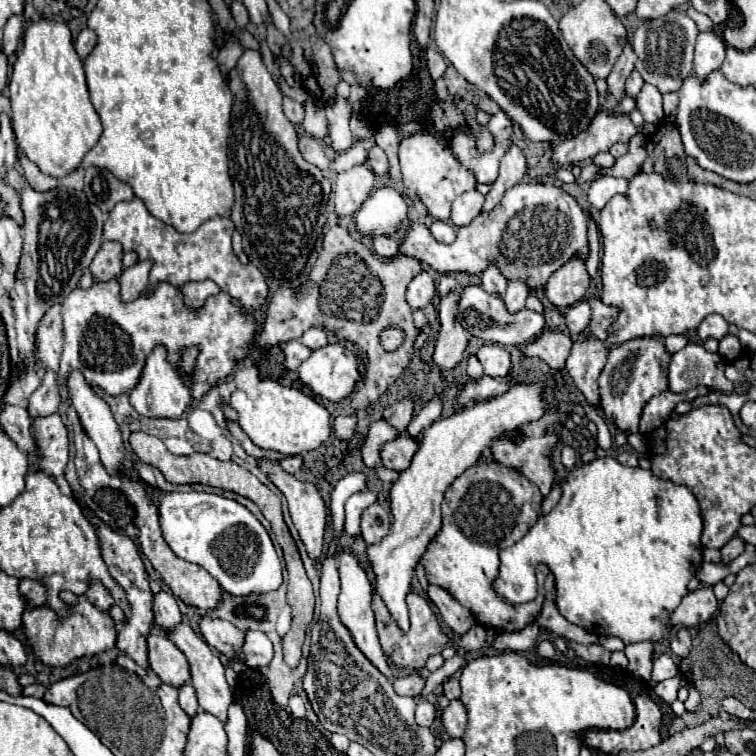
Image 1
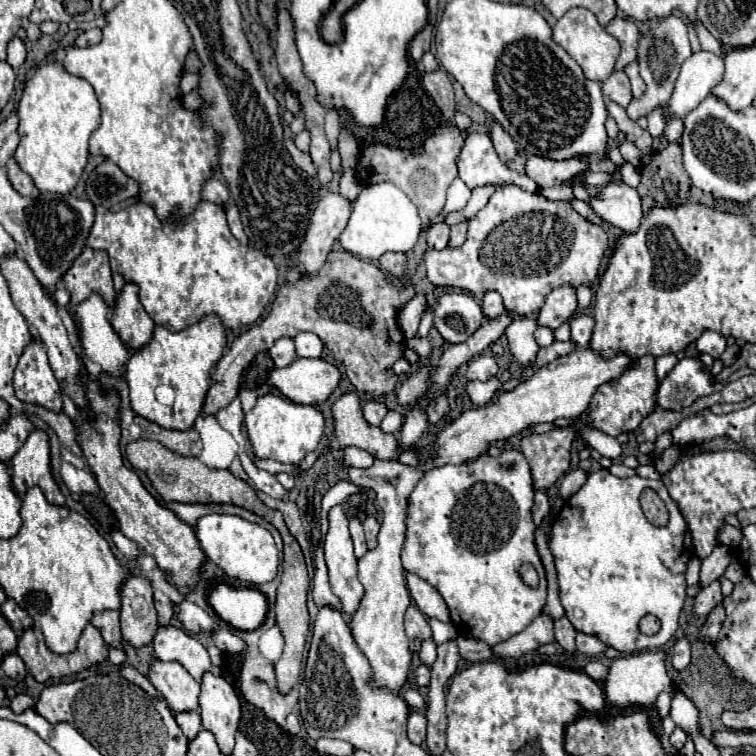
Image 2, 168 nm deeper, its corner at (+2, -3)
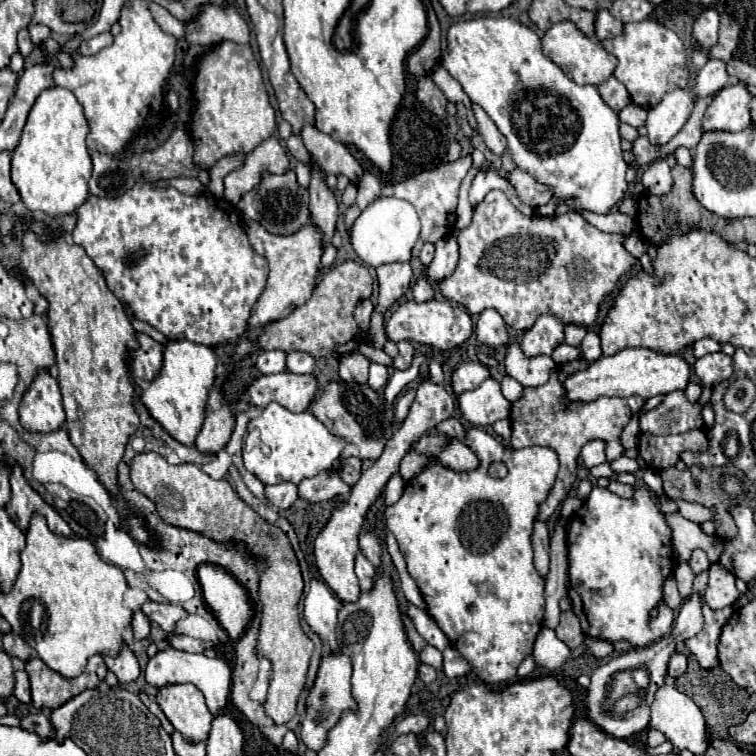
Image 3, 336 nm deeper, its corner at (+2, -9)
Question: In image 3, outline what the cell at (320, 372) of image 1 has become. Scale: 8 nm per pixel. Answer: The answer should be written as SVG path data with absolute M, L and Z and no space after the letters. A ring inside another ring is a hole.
M288 371L276 373L276 375L262 375L258 377L250 387L248 387L248 403L250 407L258 407L264 409L270 401L280 403L282 407L286 407L292 413L300 413L308 409L308 403L316 397L316 379L312 375L294 375Z

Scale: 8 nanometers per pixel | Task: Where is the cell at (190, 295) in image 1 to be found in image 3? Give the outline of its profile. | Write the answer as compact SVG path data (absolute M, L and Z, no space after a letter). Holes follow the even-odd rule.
M170 341L164 347L164 367L160 377L156 377L148 389L142 391L142 403L148 407L150 415L182 445L192 447L196 435L204 423L208 389L216 379L218 357L212 347L198 345L192 341Z

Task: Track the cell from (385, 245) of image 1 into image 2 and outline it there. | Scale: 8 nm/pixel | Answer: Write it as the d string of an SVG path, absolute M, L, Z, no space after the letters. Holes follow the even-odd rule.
M384 253L378 261L380 261L382 269L388 271L390 275L400 277L400 275L404 273L404 267L406 267L406 257L404 257L404 253Z

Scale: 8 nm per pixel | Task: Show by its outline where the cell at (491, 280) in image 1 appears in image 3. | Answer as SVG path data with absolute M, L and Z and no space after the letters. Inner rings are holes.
M484 309L480 313L480 317L476 321L474 333L476 333L478 343L490 347L492 351L498 351L500 347L506 347L508 345L508 339L510 339L504 319L494 309Z

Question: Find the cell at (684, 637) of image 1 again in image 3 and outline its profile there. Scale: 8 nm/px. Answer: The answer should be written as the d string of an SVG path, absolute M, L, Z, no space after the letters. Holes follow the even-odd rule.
M674 653L674 655L670 657L670 663L668 663L668 675L676 679L676 677L680 677L684 671L686 671L686 655Z

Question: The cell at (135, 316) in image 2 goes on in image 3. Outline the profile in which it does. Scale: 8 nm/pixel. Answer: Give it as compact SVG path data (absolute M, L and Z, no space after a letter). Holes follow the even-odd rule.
M138 333L138 343L140 349L132 351L130 355L130 369L134 377L140 377L144 381L152 381L160 375L162 367L162 345L150 339L144 333Z

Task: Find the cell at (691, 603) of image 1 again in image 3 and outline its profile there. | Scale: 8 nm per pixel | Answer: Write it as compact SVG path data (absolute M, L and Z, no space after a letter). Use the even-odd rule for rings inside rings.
M714 563L710 565L710 579L708 579L708 589L706 589L706 603L712 609L722 609L732 605L738 599L738 589L736 589L736 577L726 571L722 565Z

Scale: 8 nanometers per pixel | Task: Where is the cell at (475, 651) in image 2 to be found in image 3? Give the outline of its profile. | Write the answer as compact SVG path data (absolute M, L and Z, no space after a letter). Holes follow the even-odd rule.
M448 647L444 651L444 675L446 677L466 677L470 673L472 665L454 649L454 647Z

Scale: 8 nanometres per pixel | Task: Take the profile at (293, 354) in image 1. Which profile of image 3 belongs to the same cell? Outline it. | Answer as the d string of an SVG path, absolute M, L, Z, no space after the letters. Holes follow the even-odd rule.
M260 351L256 357L256 367L262 375L282 373L286 369L286 353L284 351Z

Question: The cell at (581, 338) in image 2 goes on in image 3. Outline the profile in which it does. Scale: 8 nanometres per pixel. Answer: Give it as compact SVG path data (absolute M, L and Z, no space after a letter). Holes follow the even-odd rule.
M590 329L590 331L588 331L588 335L584 337L584 341L582 341L580 349L582 349L584 357L586 357L590 363L592 363L592 361L596 361L596 359L600 359L602 349L600 349L600 337L598 337L598 333Z

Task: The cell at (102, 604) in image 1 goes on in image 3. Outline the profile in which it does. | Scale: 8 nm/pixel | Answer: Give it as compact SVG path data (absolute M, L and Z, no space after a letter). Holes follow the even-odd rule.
M124 647L118 657L104 657L104 663L108 671L112 671L118 677L120 683L136 681L140 675L140 665L128 647Z

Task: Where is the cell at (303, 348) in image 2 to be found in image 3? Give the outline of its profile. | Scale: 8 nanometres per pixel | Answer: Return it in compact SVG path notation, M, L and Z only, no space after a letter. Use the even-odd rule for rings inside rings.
M292 351L288 357L286 357L286 369L290 373L296 373L296 375L310 375L314 371L314 359L308 355L308 353L302 353L302 351Z

